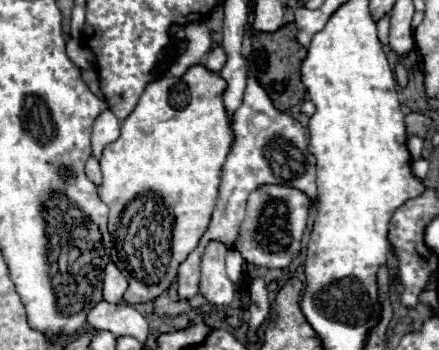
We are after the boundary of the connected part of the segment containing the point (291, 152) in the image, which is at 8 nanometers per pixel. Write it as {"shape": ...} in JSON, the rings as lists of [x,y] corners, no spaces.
{"shape":[[[248,74],[248,86],[244,92],[242,106],[232,116],[232,130],[234,130],[234,144],[226,158],[226,164],[222,168],[222,184],[220,184],[220,196],[218,204],[212,214],[212,222],[202,236],[200,244],[188,254],[188,258],[178,266],[178,296],[182,300],[188,300],[198,294],[200,284],[200,258],[204,254],[204,248],[208,242],[222,242],[224,246],[232,248],[238,240],[240,224],[246,212],[246,200],[252,190],[264,184],[284,184],[298,188],[310,196],[310,200],[316,198],[316,162],[314,156],[308,154],[308,140],[306,130],[300,122],[296,122],[286,112],[280,112],[274,108],[270,96],[262,88],[260,80],[252,74]]]}

